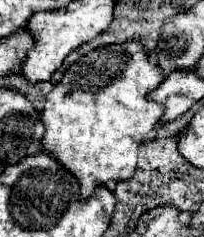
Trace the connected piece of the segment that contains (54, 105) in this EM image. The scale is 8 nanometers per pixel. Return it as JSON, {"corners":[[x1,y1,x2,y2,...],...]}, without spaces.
{"corners":[[132,39,126,43,98,47,82,55,64,71,60,83,46,95,46,105,42,111,46,133,42,147,76,175,76,179,80,181,82,197,90,197,98,185,104,185,110,179,124,181,134,177,138,161,136,149,138,145,142,145,144,135,154,127,154,123,160,121,164,113,164,105,148,99,148,93,154,91,162,83,162,79,162,69,158,69,158,65,150,61,146,47,138,39]]}

